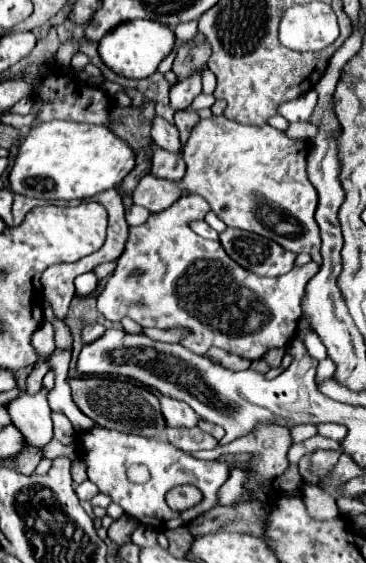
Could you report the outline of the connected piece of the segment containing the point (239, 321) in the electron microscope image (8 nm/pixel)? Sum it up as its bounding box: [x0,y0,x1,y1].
[97,192,319,360]

